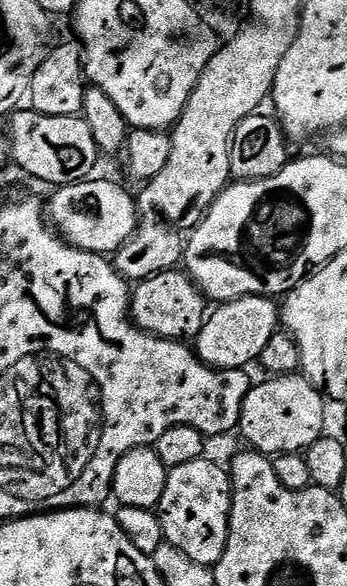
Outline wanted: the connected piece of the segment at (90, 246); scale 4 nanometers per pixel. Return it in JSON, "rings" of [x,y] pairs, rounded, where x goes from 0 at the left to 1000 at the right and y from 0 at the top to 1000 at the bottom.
{"rings":[[[254,304],[231,307],[222,314],[184,314],[161,319],[147,334],[147,355],[141,348],[141,375],[161,396],[193,411],[196,416],[239,423],[251,430],[288,433],[329,433],[366,415],[389,399],[395,387],[395,341],[375,334],[343,314],[320,307],[274,307]]]}

